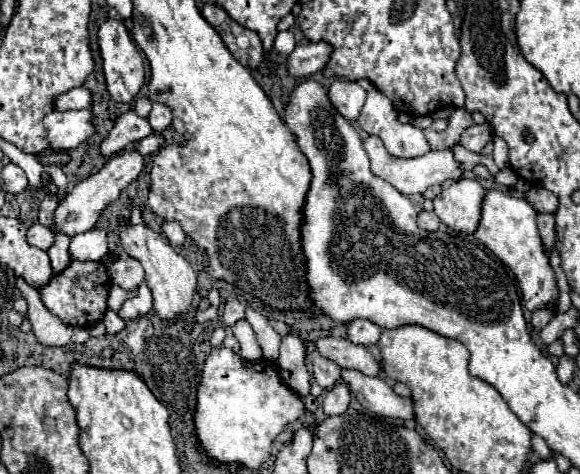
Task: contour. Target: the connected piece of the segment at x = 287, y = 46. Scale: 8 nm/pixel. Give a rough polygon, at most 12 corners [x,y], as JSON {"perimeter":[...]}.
{"perimeter":[[282,31],[276,37],[274,49],[280,55],[294,51],[294,33]]}

